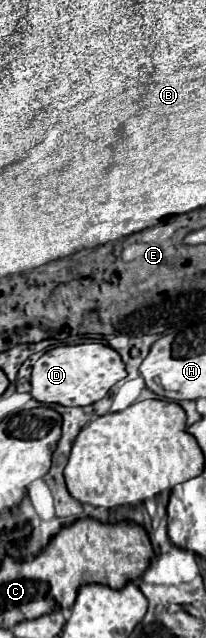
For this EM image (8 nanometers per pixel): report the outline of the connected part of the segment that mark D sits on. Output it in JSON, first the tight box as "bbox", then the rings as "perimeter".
{"bbox":[31,342,127,406],"perimeter":[[[99,342],[77,344],[77,346],[57,346],[45,352],[35,364],[31,374],[31,396],[41,404],[61,404],[61,406],[89,406],[101,400],[111,386],[127,376],[121,356]]]}

